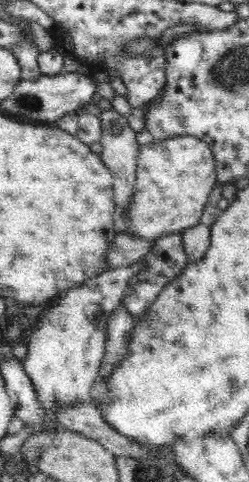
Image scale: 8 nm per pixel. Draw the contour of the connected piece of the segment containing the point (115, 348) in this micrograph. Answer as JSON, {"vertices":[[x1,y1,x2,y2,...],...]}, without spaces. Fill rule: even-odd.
{"vertices":[[125,306,116,311,116,315,111,316,108,324,108,345,106,345,106,355,104,356,99,375,106,379,112,369,116,368,116,363,122,355,126,355,127,344,130,338,130,331,134,328,135,317,129,315]]}

